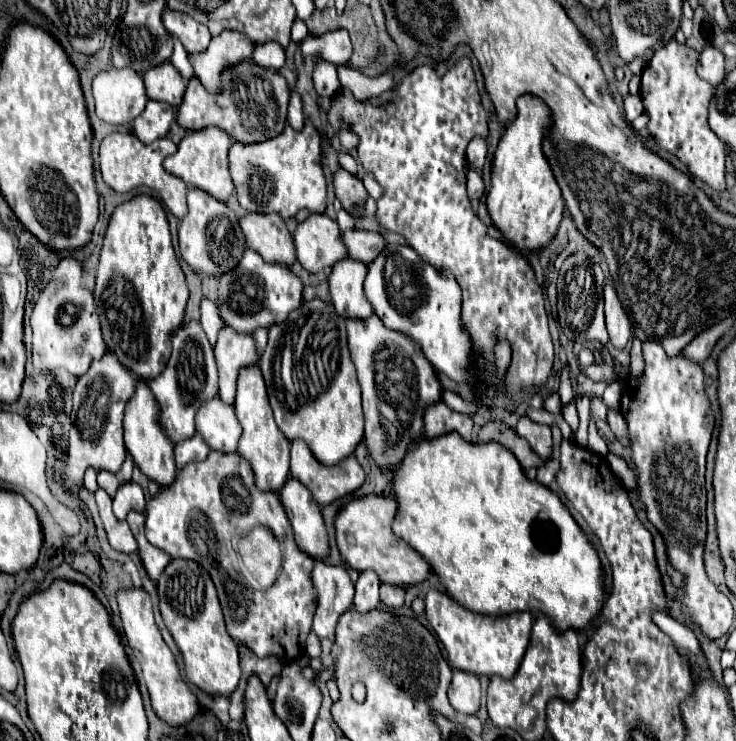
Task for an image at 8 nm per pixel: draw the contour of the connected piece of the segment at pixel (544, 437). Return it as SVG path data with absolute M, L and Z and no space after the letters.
M520 417L516 425L516 433L530 443L530 447L536 451L538 457L548 457L552 447L552 431L548 425L534 423L528 417Z

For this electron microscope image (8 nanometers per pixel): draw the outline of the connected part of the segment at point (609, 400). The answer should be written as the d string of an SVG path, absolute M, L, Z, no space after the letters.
M612 381L610 385L606 385L606 391L602 395L604 403L608 409L616 409L620 411L620 401L622 401L622 385L618 385L616 381Z

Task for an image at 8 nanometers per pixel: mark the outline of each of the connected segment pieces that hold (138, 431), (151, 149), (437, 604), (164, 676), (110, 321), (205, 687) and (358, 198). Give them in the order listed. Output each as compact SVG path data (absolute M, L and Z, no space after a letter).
M138 379L136 393L126 405L124 413L124 443L128 453L134 457L134 463L156 483L170 485L176 478L176 461L174 461L174 443L162 433L162 427L158 425L158 405L154 405L154 395L150 393L150 387Z
M112 133L100 145L100 171L102 171L106 185L110 185L118 193L128 193L140 185L146 185L146 187L158 191L164 205L178 219L182 219L186 215L186 191L188 191L188 187L180 177L170 175L162 167L164 159L168 155L174 155L174 153L176 153L176 143L168 137L162 137L162 139L146 145L146 143L138 141L138 137L134 137L134 133Z
M430 589L426 593L426 617L436 631L438 639L442 641L448 661L454 669L468 671L468 673L480 673L480 675L500 675L500 677L514 677L518 671L518 665L526 653L526 647L530 643L530 629L534 615L530 611L506 615L506 617L490 617L490 615L478 615L462 605L458 605L452 597L446 593L440 593L436 589Z
M140 587L140 589L120 589L118 591L118 605L120 605L120 617L124 623L124 633L128 637L128 643L136 655L136 661L142 667L142 675L152 699L152 707L158 717L162 717L168 725L184 725L188 723L200 709L196 695L188 689L188 685L182 681L176 659L162 639L160 629L154 623L154 613L152 613L152 603L150 595Z
M136 195L130 201L118 205L110 217L104 245L100 251L100 263L96 269L94 303L98 309L102 337L110 353L114 353L124 367L142 379L154 379L162 373L170 355L170 333L182 325L184 309L188 301L188 287L184 271L176 259L170 225L164 207L150 195Z
M172 559L158 579L158 595L162 619L184 657L188 681L208 695L232 695L242 677L238 645L226 633L222 607L210 575L196 561Z
M338 167L334 173L334 191L336 191L336 197L340 199L342 207L348 209L350 213L354 213L356 205L360 205L360 209L362 209L362 203L368 195L362 179L358 175L346 171L344 167Z

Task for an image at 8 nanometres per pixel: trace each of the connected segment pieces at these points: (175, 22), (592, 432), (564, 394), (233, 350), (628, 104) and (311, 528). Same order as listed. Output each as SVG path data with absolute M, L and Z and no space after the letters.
M166 9L162 13L162 23L170 35L182 41L188 53L200 53L210 43L210 31L206 29L206 25L194 21L192 17L186 17L184 13L174 13Z
M594 417L590 419L590 427L588 427L588 449L596 451L598 455L606 455L606 453L608 453L604 439L598 435L598 429L596 429L596 421L594 421Z
M566 365L566 367L563 367L560 374L560 383L557 390L557 393L559 394L561 400L560 412L562 411L562 408L574 398L574 392L572 389L570 375L568 375L568 371L570 371L570 367Z
M222 327L218 333L218 341L214 345L214 355L216 355L218 381L220 381L220 399L232 405L238 371L258 361L254 339L252 335L244 335L230 327Z
M628 95L624 99L624 113L626 113L628 121L634 121L636 117L640 117L642 115L642 99L634 97L634 95Z
M290 477L278 495L292 523L298 547L314 559L324 559L328 555L328 533L312 493L298 479Z

